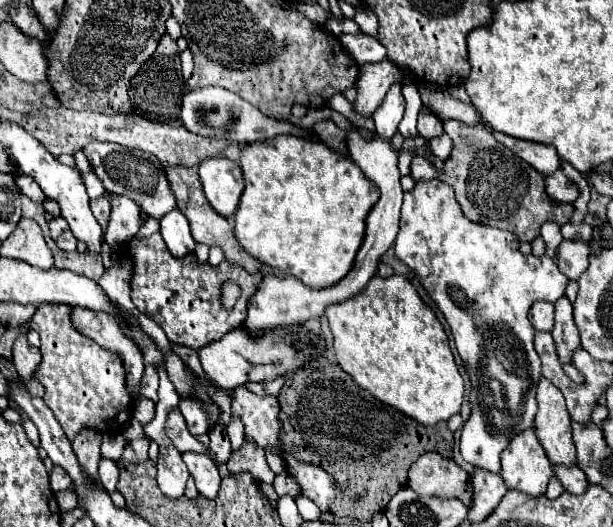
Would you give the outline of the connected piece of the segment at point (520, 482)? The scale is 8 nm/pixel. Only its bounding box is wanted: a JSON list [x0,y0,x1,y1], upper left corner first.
[501,428,553,496]

